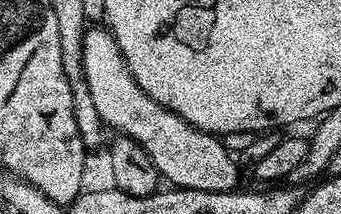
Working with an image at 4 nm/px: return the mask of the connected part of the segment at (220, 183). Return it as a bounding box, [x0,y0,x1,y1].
[83,27,240,192]

